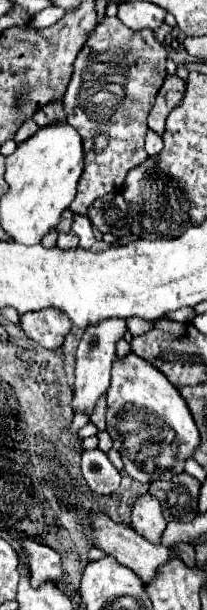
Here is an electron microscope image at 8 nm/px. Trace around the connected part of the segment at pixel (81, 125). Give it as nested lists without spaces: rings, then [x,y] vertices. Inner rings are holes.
[[[105,18],[93,30],[85,50],[79,52],[73,76],[63,96],[67,122],[77,128],[85,148],[85,170],[79,180],[71,210],[87,214],[95,198],[119,192],[127,172],[147,158],[143,142],[147,114],[167,76],[167,52],[153,36],[153,30],[129,30],[119,18]],[[107,56],[107,60],[103,60]]]

